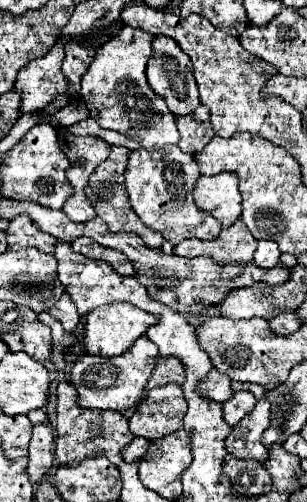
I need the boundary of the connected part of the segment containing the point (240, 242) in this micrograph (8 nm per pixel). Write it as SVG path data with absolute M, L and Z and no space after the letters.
M236 220L230 228L224 228L216 240L184 240L174 246L174 254L194 258L194 256L212 256L220 264L226 262L252 262L256 250L256 238L250 234L242 220Z

